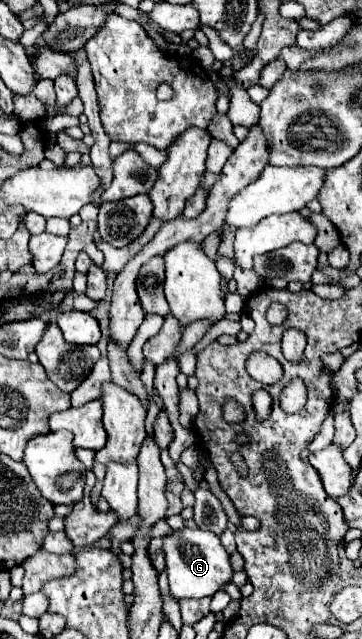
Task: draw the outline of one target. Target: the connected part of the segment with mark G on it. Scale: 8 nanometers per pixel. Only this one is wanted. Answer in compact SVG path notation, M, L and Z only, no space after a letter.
M186 527L170 531L162 537L162 541L162 549L166 555L166 573L170 581L170 595L174 599L214 595L222 585L226 585L232 579L230 557L226 557L226 551L214 533L202 531L198 527Z

